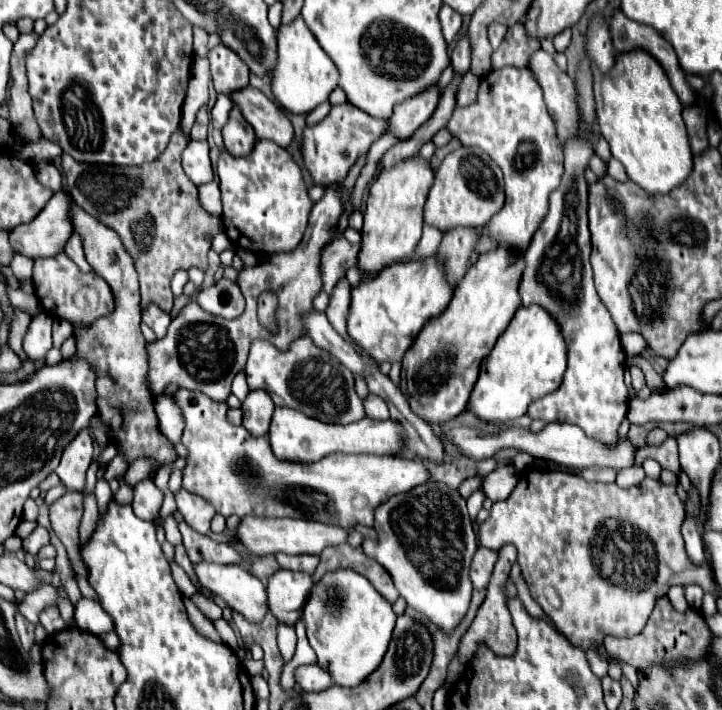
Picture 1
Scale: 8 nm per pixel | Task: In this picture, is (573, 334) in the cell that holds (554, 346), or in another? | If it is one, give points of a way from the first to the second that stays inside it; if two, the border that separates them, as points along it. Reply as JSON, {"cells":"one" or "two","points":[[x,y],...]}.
{"cells":"two","points":[[523,306],[535,303],[543,306],[554,317],[554,320],[560,324],[568,347],[568,363],[562,385],[555,392],[539,399]]}

